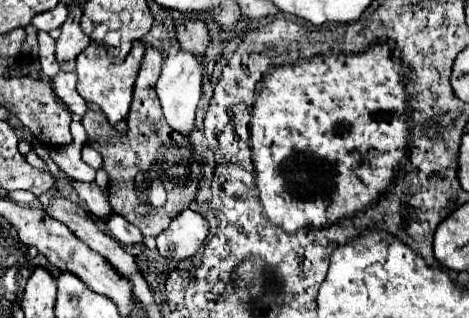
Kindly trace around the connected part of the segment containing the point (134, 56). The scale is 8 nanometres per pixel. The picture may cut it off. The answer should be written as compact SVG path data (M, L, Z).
M138 40L132 44L130 54L126 56L126 60L122 64L112 64L106 58L106 52L102 46L98 46L96 42L90 42L88 48L84 52L78 54L76 58L76 74L78 74L78 94L88 102L98 106L108 122L118 130L124 132L126 130L126 114L130 110L130 102L132 102L132 86L138 74L138 66L142 62L142 54L144 54L144 42Z

